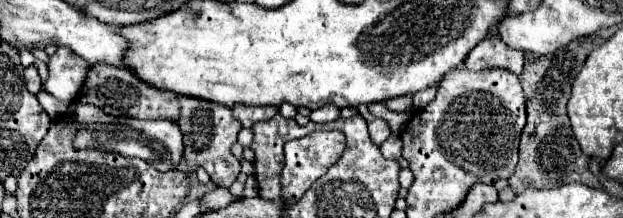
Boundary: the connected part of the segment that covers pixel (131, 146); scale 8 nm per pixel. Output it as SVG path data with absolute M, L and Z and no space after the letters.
M74 104L68 108L68 116L78 124L78 134L76 134L76 148L100 148L100 150L112 150L120 152L122 156L136 156L152 164L160 172L174 170L184 152L182 144L182 134L180 126L170 120L134 120L134 118L114 118L104 114L96 106L88 104Z

